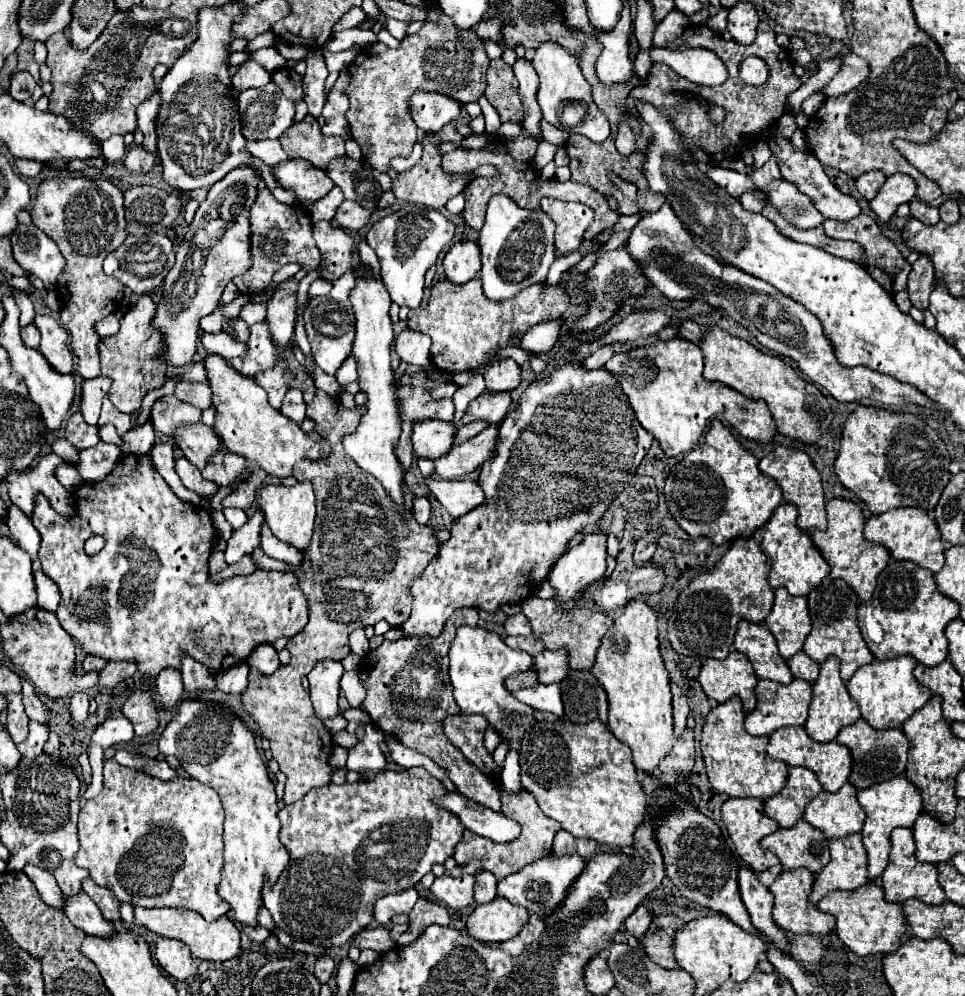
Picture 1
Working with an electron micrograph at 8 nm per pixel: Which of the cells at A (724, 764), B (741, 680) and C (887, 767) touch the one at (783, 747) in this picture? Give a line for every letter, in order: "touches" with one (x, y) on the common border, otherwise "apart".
A: touches (772, 756)
B: apart
C: touches (850, 754)

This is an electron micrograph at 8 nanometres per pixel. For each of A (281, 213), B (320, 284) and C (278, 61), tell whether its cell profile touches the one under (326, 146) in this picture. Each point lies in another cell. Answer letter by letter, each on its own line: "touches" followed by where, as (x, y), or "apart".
A: apart
B: apart
C: apart

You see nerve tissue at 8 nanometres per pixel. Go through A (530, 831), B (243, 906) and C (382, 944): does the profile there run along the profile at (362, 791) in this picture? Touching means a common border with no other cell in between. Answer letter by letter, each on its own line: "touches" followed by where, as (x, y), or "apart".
A: touches (458, 842)
B: touches (288, 856)
C: touches (361, 930)

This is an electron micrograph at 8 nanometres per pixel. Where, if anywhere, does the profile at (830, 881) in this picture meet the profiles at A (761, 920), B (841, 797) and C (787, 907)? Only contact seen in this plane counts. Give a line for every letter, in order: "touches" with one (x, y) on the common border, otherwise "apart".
A: apart
B: touches (846, 835)
C: touches (811, 891)

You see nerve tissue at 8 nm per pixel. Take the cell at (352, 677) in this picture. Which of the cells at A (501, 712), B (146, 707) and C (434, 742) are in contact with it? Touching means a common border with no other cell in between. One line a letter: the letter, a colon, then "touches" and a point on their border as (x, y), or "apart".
A: apart
B: apart
C: touches (362, 686)

